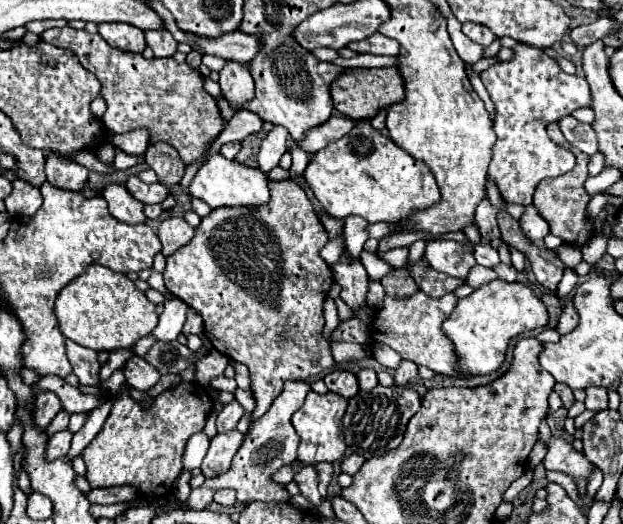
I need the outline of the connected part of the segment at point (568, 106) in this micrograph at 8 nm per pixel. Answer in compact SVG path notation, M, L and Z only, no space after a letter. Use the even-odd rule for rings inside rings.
M524 44L514 46L512 60L490 66L480 78L496 108L496 144L492 148L488 176L496 180L506 202L530 206L540 180L566 174L574 168L574 154L554 144L548 138L546 126L560 122L582 106L590 106L588 84L582 76L566 74L558 62L548 58L542 50Z

